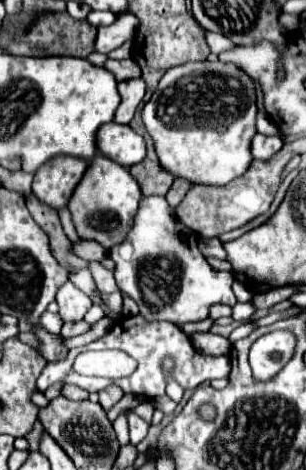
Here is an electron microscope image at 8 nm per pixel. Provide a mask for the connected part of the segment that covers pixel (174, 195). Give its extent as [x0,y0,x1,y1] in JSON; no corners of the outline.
[166,178,190,206]

